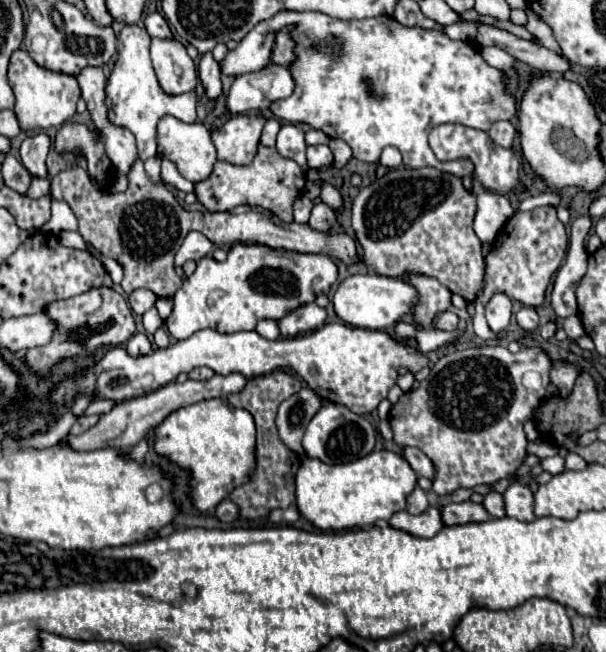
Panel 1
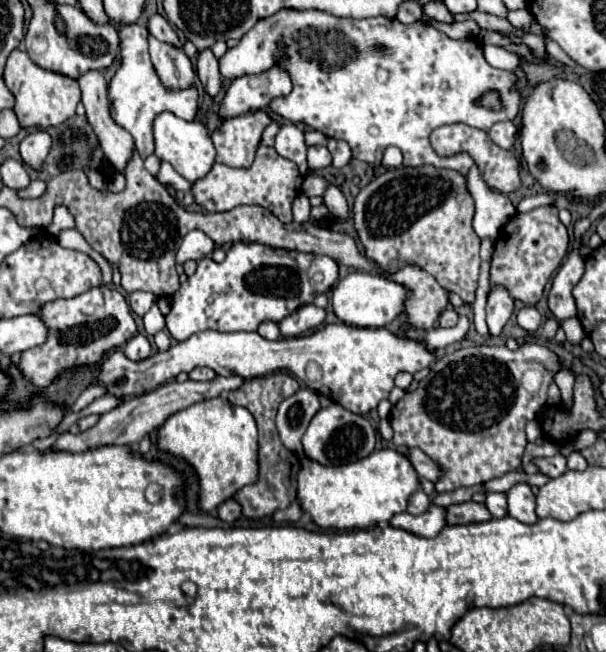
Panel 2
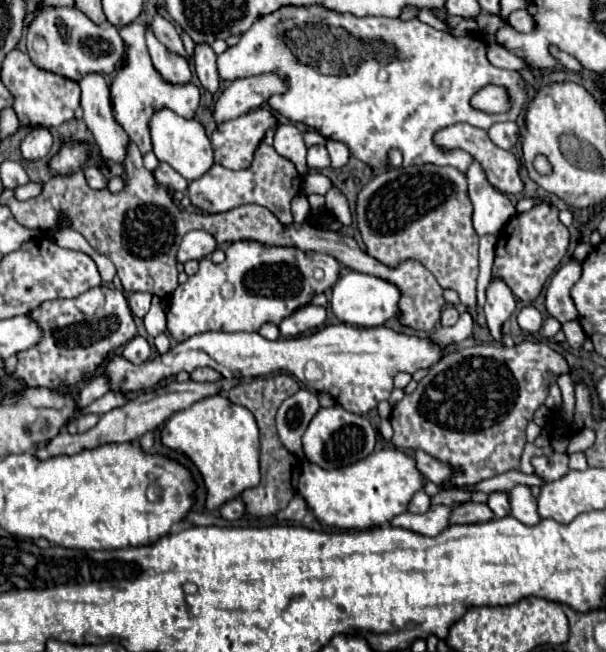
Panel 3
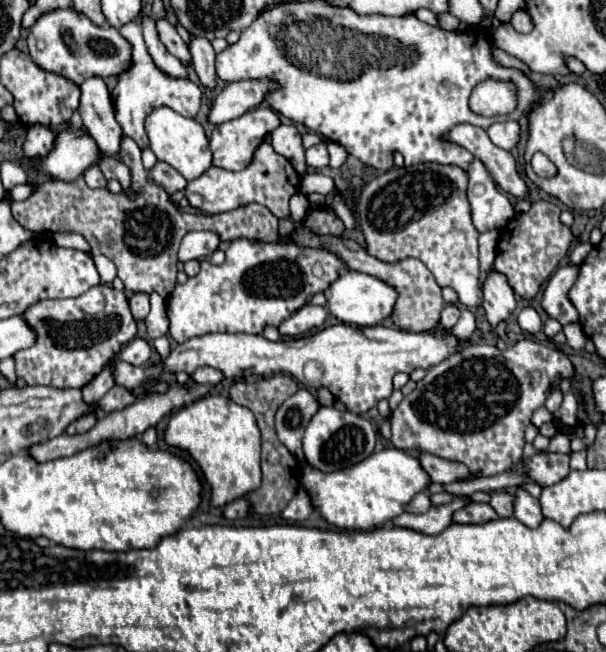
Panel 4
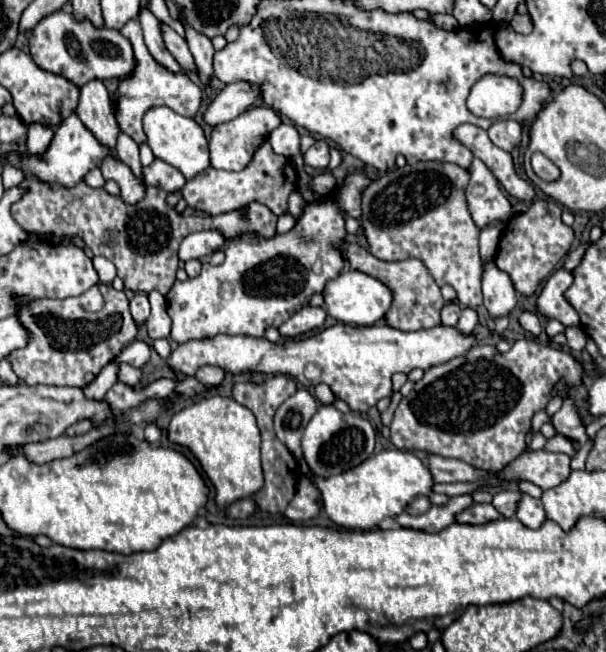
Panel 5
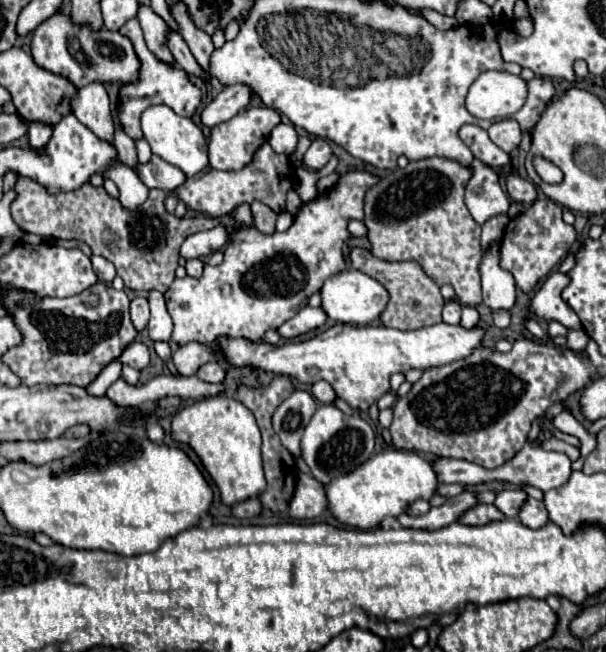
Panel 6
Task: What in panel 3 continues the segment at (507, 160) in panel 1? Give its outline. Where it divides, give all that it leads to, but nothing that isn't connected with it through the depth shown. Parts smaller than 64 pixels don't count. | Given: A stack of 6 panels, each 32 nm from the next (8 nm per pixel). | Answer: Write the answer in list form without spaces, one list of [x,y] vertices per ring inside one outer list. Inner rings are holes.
[[[454,124],[450,128],[444,128],[440,130],[436,136],[434,136],[434,142],[442,148],[462,148],[466,152],[470,152],[474,156],[474,160],[478,160],[488,176],[488,180],[492,180],[492,186],[496,186],[498,190],[506,192],[506,194],[522,194],[524,192],[524,182],[520,180],[520,174],[518,174],[518,162],[514,158],[512,152],[508,150],[502,150],[498,148],[486,134],[486,130],[482,128],[476,128],[476,126],[470,126],[470,124]]]

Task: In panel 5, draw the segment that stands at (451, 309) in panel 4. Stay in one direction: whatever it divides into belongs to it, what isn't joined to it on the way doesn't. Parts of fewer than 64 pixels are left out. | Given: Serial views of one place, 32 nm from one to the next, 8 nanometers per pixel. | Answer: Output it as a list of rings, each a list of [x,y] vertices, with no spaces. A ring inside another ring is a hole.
[[[448,302],[442,308],[442,324],[456,326],[458,324],[458,318],[460,318],[460,306],[456,302]]]

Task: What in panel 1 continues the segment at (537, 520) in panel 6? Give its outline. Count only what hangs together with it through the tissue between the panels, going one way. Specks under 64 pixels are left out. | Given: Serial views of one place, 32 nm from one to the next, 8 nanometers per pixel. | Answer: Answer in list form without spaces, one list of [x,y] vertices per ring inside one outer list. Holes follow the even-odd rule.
[[[512,484],[506,492],[504,492],[504,500],[506,500],[506,514],[522,520],[522,522],[532,522],[534,516],[534,494],[530,490],[528,484]]]

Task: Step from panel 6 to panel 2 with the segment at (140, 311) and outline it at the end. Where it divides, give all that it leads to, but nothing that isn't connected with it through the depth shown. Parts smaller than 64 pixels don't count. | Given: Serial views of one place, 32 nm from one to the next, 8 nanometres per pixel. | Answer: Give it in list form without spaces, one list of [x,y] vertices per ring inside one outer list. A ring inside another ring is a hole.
[[[132,292],[128,296],[128,304],[130,304],[132,312],[138,316],[144,316],[150,310],[150,306],[154,304],[154,300],[156,300],[156,296],[152,296],[152,292]]]

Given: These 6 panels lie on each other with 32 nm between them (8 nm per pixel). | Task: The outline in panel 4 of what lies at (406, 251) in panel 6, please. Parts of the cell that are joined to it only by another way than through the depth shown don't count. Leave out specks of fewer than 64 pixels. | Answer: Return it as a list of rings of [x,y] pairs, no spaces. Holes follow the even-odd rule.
[[[424,162],[404,168],[392,168],[372,182],[368,182],[358,200],[358,224],[364,232],[368,254],[382,262],[400,262],[404,258],[418,258],[436,278],[438,286],[450,286],[458,292],[460,304],[466,308],[478,308],[482,304],[480,290],[480,264],[478,264],[478,230],[472,224],[468,198],[466,198],[468,174],[456,166],[442,166],[436,162]]]

